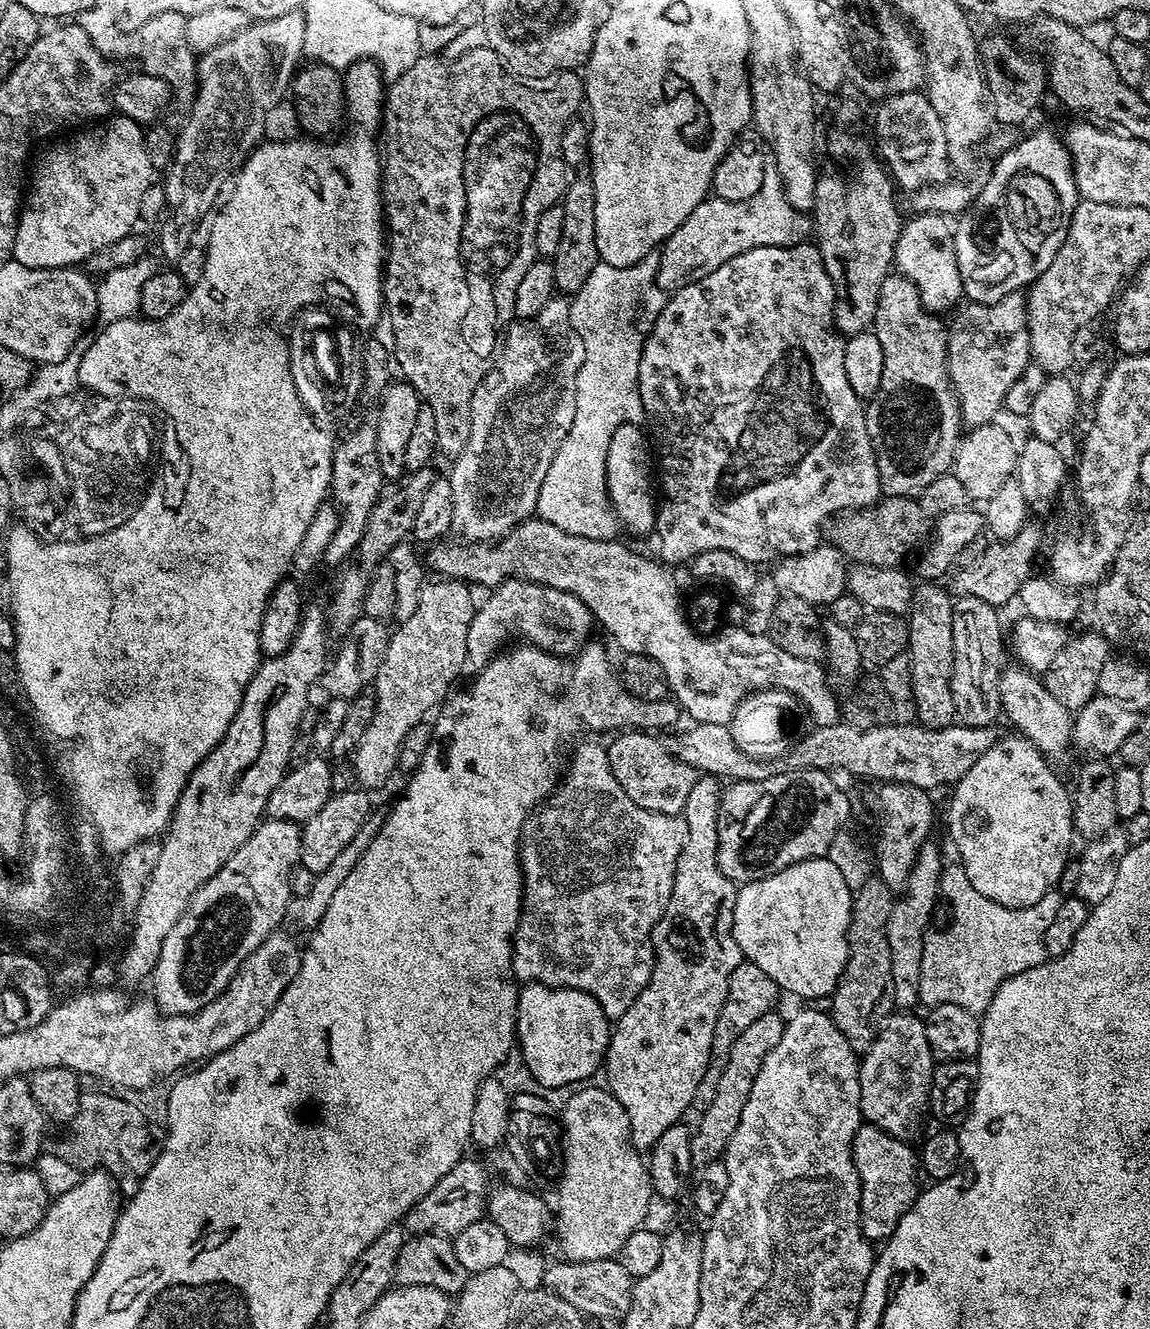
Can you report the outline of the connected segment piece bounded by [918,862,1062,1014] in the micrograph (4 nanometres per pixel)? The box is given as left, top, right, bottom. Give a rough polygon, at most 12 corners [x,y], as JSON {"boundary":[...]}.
{"boundary":[[959,862],[940,869],[952,911],[924,937],[920,1004],[977,1014],[1044,963],[1062,899],[1007,908]]}

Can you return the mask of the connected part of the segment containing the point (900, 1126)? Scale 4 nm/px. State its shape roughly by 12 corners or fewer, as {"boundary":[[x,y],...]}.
{"boundary":[[888,1017],[860,1060],[863,1119],[915,1141],[934,1061],[923,1019]]}

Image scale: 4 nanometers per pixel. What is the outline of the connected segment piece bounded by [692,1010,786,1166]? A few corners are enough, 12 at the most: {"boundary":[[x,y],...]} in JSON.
{"boundary":[[773,1010],[746,1026],[692,1132],[692,1162],[728,1149],[762,1062],[784,1033]]}

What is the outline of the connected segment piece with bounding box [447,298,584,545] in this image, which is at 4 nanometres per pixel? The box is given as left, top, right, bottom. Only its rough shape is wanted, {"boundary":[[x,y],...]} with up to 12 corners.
{"boundary":[[567,299],[509,324],[451,461],[452,532],[533,519],[576,423]]}

